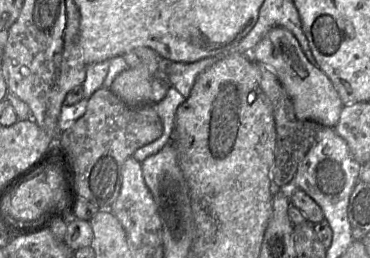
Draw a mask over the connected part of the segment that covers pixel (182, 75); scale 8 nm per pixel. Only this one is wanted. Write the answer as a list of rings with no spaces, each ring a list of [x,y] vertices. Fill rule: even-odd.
[[[224,56],[207,57],[193,63],[169,62],[166,66],[166,78],[172,87],[187,98],[196,78],[222,57]]]

